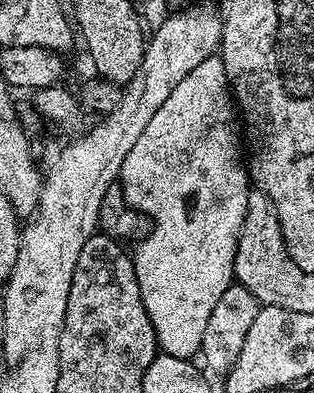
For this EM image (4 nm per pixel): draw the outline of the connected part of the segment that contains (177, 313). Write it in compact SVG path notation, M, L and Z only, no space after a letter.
M214 54L208 56L203 62L199 62L199 66L195 66L195 70L191 70L191 74L187 74L187 78L183 78L183 82L179 82L179 86L175 86L175 90L171 90L167 102L163 102L163 106L159 106L159 110L155 110L155 114L151 117L151 122L147 122L143 134L139 134L135 146L131 146L131 154L127 154L127 158L123 158L119 177L120 188L122 194L125 195L126 202L129 203L128 207L134 212L141 212L151 221L147 235L138 243L142 244L138 246L137 252L132 253L132 257L139 282L139 294L143 298L147 318L151 318L151 326L157 335L160 351L164 355L184 360L196 357L201 351L203 330L207 330L207 318L211 318L211 310L215 310L215 302L219 302L223 290L227 290L235 280L233 274L235 250L243 226L243 218L247 214L247 198L251 191L249 169L243 159L243 136L239 131L238 121L235 119L235 101L220 55Z

